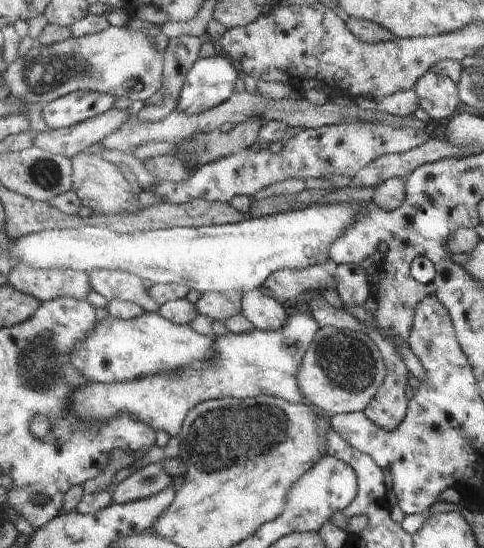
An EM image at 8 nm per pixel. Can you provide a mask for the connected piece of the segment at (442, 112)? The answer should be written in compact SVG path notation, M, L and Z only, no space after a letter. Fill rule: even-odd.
M429 69L418 78L412 89L418 99L418 106L430 119L436 122L448 120L456 112L458 91L450 78Z

